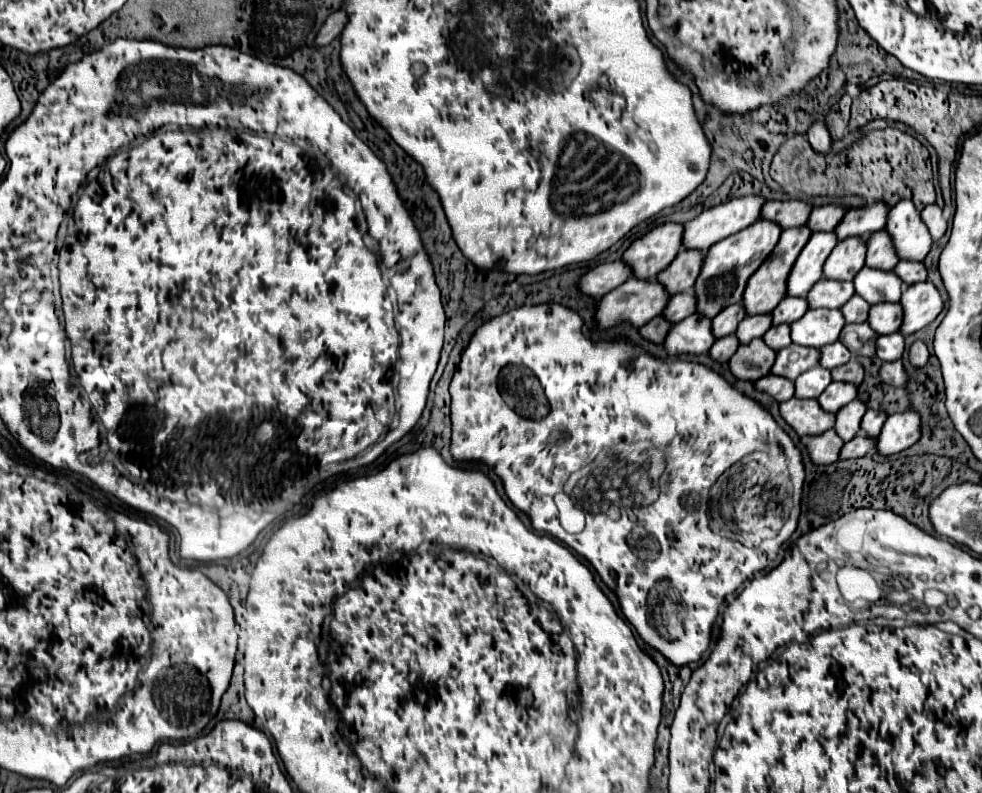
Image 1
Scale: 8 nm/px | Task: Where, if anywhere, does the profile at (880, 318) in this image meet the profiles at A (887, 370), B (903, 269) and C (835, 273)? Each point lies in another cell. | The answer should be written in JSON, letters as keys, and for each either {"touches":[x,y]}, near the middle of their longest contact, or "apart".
{"A":"apart","B":"apart","C":"apart"}

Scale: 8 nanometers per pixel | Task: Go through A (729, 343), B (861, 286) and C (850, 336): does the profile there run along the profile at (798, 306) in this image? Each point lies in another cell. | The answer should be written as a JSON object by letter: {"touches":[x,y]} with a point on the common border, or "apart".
{"A":"apart","B":"apart","C":"apart"}

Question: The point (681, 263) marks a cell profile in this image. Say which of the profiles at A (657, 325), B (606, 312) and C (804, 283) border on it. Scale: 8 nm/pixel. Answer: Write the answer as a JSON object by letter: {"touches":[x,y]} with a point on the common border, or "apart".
{"A":"apart","B":{"touches":[664,287]},"C":"apart"}

